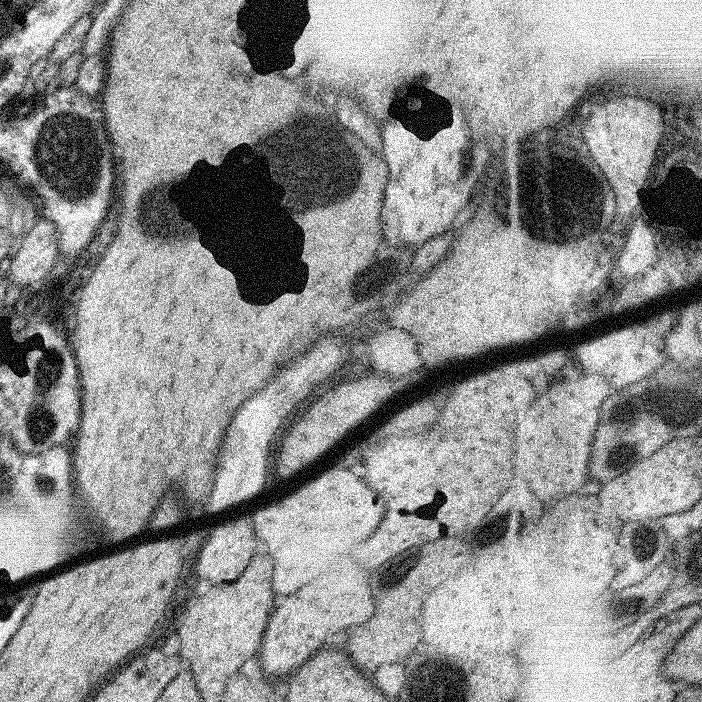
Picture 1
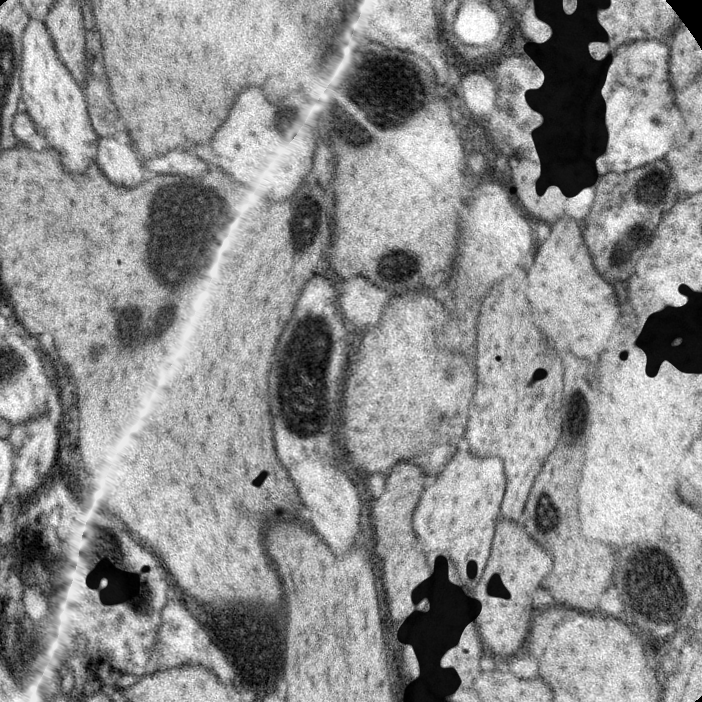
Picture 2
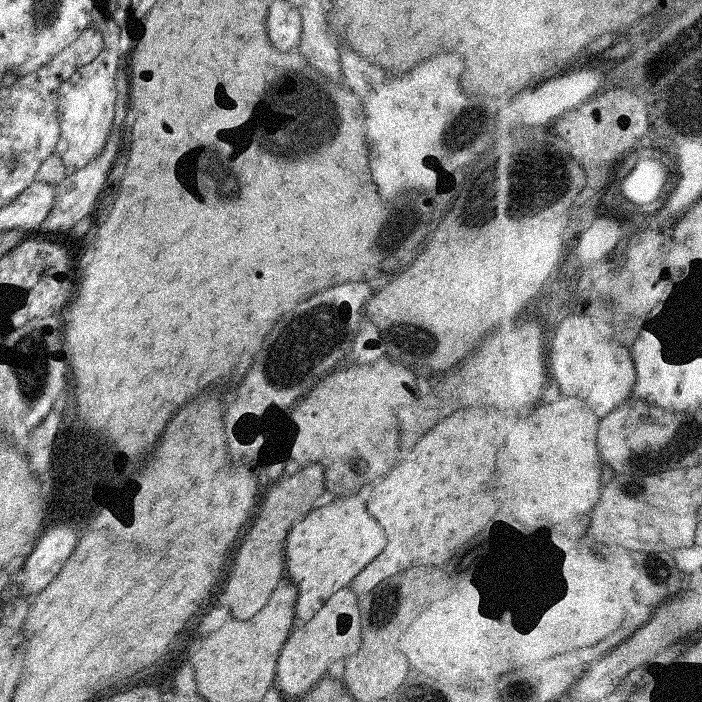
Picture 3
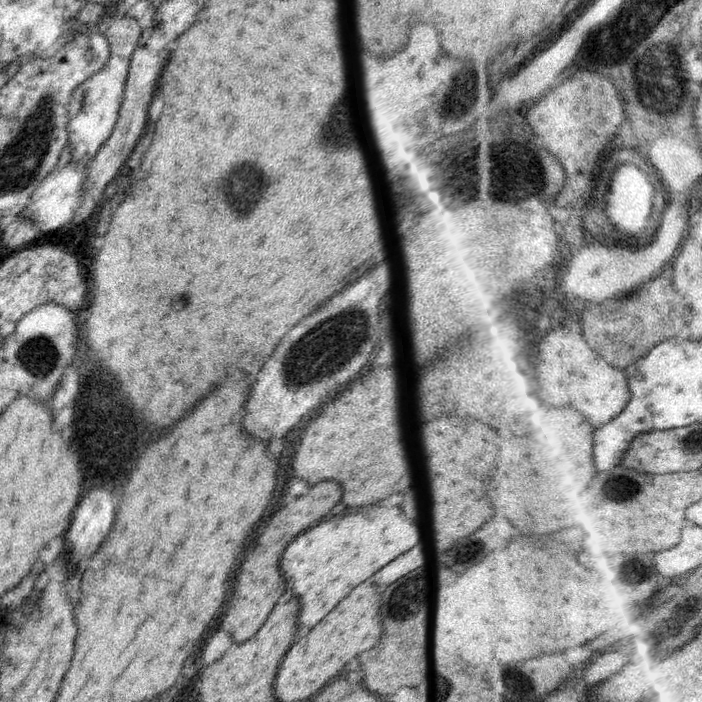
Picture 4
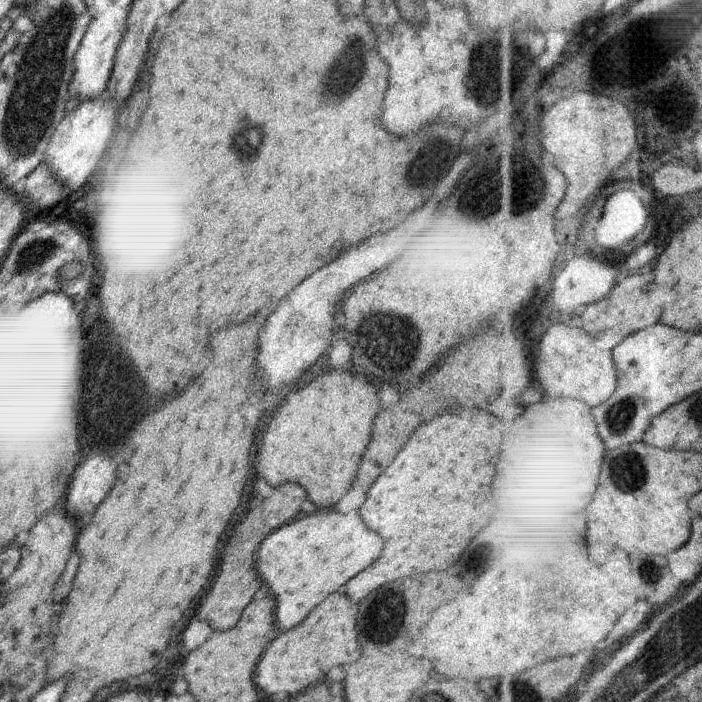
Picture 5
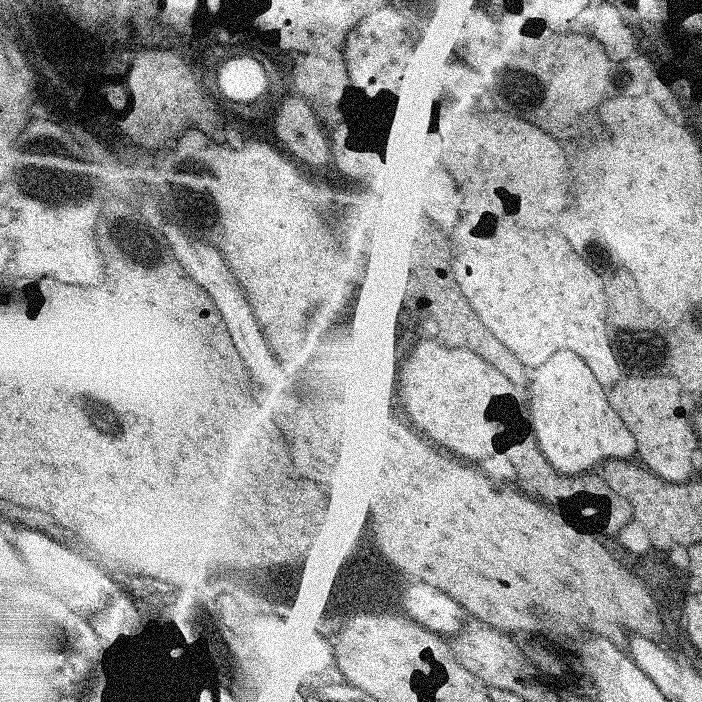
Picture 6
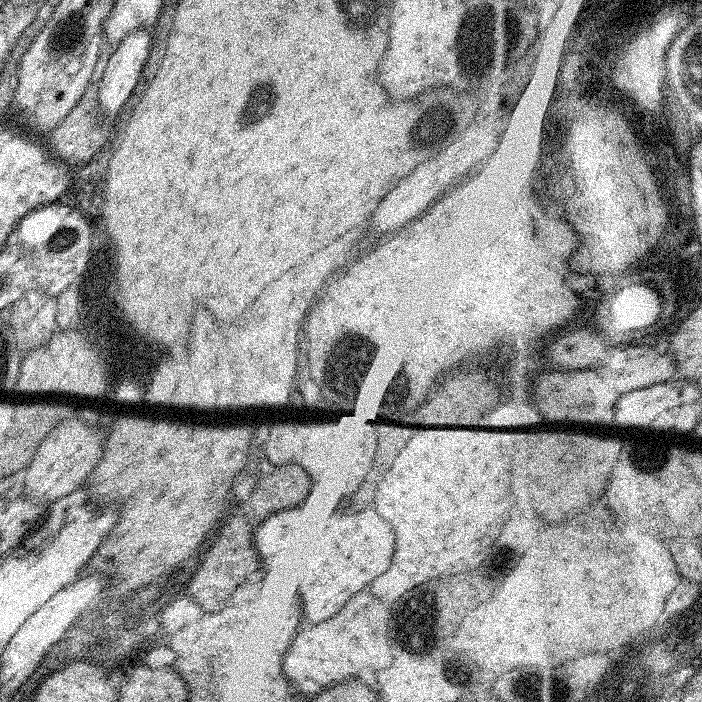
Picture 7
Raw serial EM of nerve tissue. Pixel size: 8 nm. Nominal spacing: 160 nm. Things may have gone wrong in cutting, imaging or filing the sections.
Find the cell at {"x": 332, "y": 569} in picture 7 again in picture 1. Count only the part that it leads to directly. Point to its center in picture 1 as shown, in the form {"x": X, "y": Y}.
{"x": 308, "y": 523}

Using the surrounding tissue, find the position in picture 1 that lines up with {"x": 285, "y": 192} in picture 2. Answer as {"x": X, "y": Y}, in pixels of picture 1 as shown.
{"x": 400, "y": 220}

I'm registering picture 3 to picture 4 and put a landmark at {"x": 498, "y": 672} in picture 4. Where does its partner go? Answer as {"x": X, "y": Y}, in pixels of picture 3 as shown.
{"x": 495, "y": 686}

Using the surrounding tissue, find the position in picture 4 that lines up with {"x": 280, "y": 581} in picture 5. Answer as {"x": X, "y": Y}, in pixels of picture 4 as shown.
{"x": 301, "y": 587}

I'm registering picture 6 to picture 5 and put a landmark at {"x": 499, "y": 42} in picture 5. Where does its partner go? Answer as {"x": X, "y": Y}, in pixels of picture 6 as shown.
{"x": 44, "y": 168}

